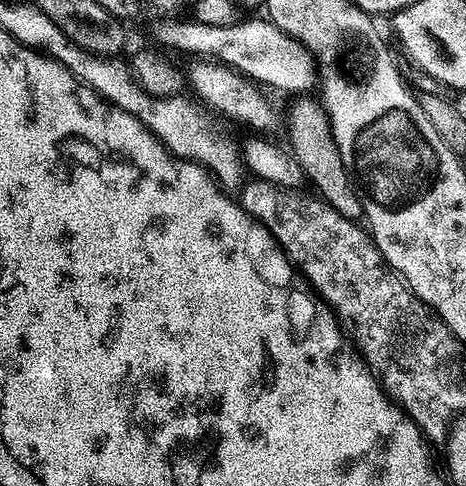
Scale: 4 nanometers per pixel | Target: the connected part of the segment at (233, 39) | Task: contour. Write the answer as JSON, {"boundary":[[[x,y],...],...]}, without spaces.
{"boundary":[[[261,17],[262,19],[250,19],[247,18],[236,24],[228,25],[208,25],[207,23],[200,23],[197,21],[189,21],[190,23],[162,23],[158,28],[155,29],[154,35],[163,43],[166,47],[172,47],[176,51],[187,51],[188,54],[194,55],[190,57],[209,57],[211,60],[217,61],[219,63],[225,63],[226,66],[234,68],[235,71],[241,73],[241,75],[247,75],[249,79],[253,79],[255,83],[261,85],[263,88],[271,89],[270,87],[275,87],[278,91],[302,91],[298,93],[306,93],[310,86],[315,86],[316,83],[316,64],[314,62],[314,56],[310,54],[302,43],[293,39],[288,33],[284,33],[277,27],[274,23],[270,22],[269,18]]]}

